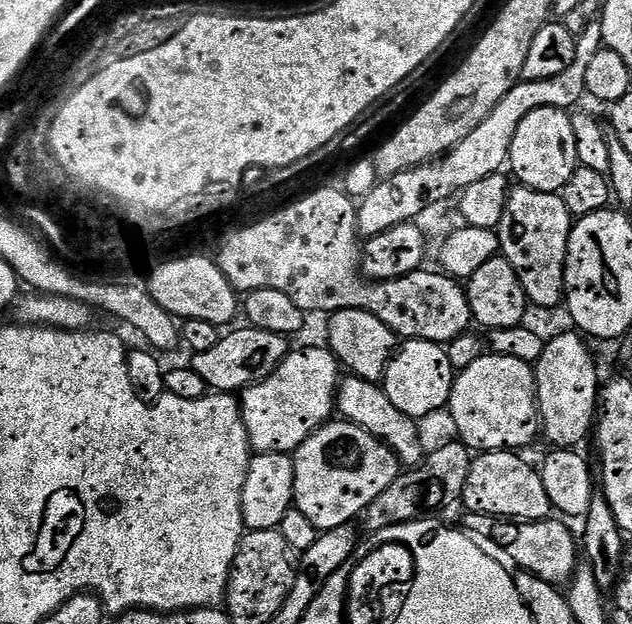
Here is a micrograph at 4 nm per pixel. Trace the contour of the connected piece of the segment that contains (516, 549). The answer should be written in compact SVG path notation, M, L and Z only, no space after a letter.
M506 519L492 520L490 552L502 555L516 570L531 573L534 577L539 577L556 587L566 586L574 576L576 566L580 564L581 553L577 548L576 534L574 537L569 526L555 520L521 522Z

